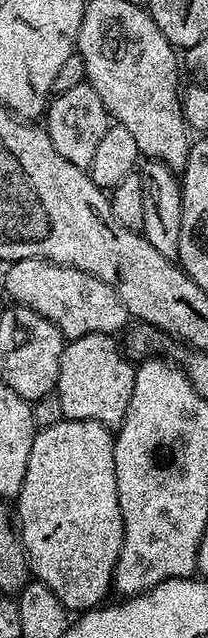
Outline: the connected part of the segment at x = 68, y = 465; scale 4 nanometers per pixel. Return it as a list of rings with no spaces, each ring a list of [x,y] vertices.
[[[63,420],[54,423],[54,427],[46,427],[37,432],[34,439],[34,447],[30,447],[30,463],[26,463],[26,479],[22,483],[22,491],[18,498],[18,528],[20,538],[24,540],[24,550],[28,552],[28,568],[35,580],[41,581],[69,611],[87,611],[97,608],[105,600],[108,589],[113,588],[112,576],[118,563],[118,555],[122,551],[122,539],[124,538],[124,524],[122,523],[122,511],[118,507],[118,479],[114,475],[114,437],[104,425],[97,421],[70,421]]]

